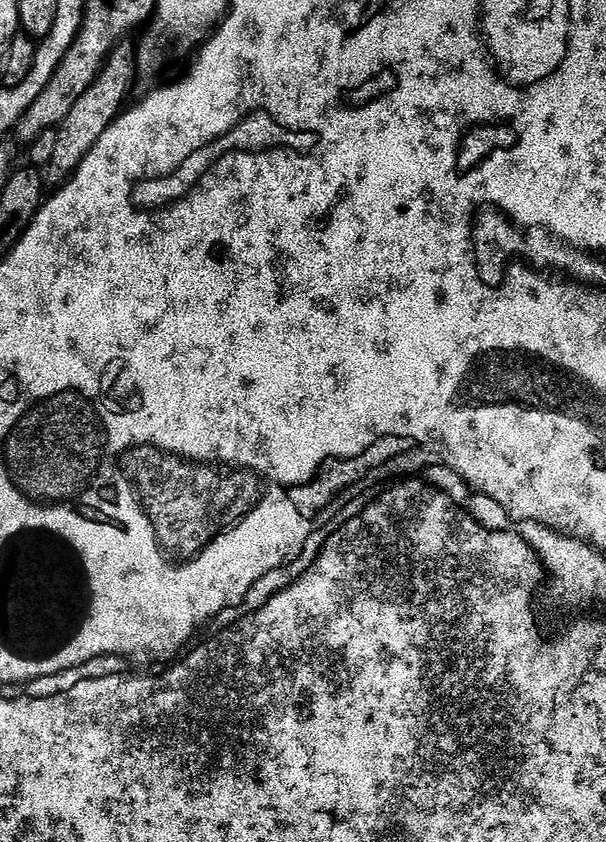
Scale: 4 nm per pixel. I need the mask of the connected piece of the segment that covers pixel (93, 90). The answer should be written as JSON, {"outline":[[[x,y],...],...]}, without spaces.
{"outline":[[[121,42],[109,53],[100,72],[90,86],[78,97],[78,102],[62,118],[60,125],[55,128],[58,139],[54,142],[54,155],[46,166],[46,180],[49,185],[59,186],[65,183],[82,166],[86,154],[94,150],[98,138],[106,134],[108,127],[115,122],[125,107],[124,95],[127,94],[135,75],[136,49],[131,43]]]}

